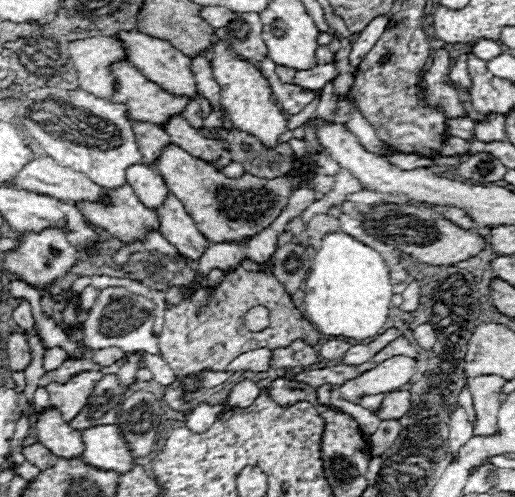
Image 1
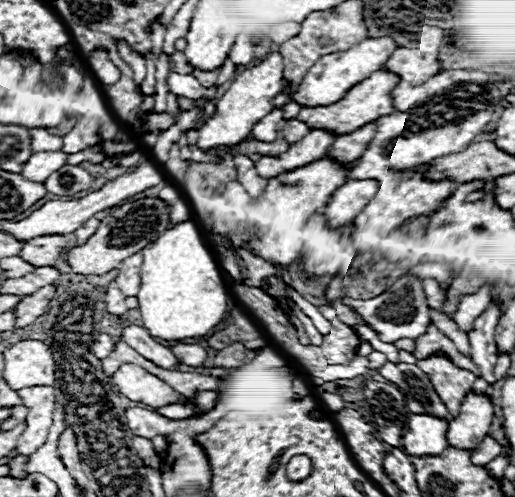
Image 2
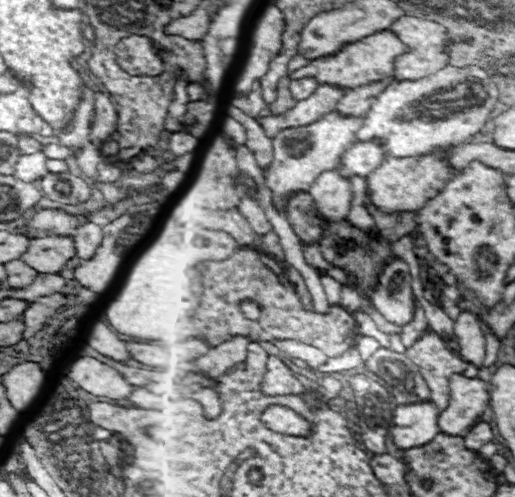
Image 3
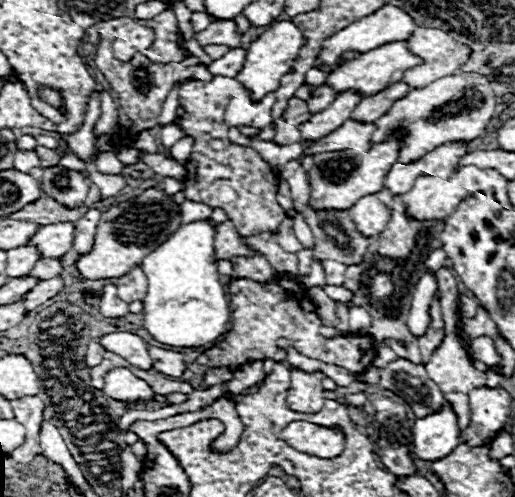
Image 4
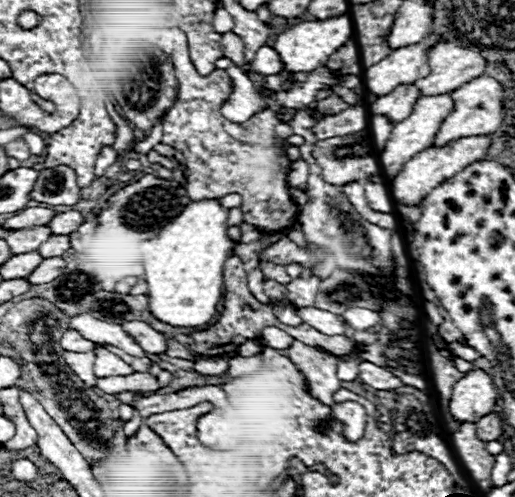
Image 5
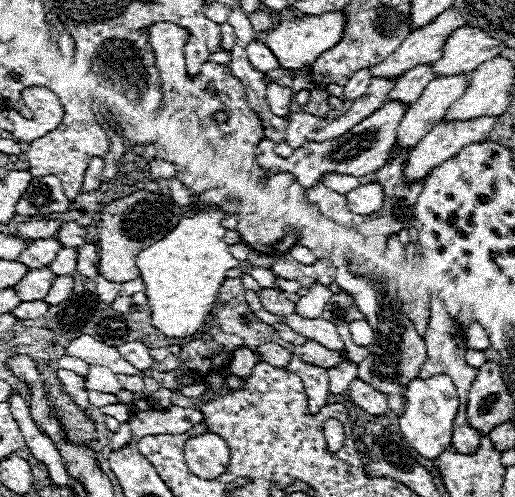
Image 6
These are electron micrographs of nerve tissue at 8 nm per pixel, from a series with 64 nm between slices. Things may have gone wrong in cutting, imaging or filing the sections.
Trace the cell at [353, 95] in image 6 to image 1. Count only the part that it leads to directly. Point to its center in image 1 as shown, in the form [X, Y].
[191, 112]

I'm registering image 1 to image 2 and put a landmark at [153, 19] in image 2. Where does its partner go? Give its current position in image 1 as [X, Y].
[344, 13]

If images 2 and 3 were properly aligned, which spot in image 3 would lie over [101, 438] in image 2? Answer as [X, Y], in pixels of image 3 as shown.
[63, 432]

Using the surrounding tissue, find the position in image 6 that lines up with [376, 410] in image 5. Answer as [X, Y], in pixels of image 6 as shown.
[355, 429]

